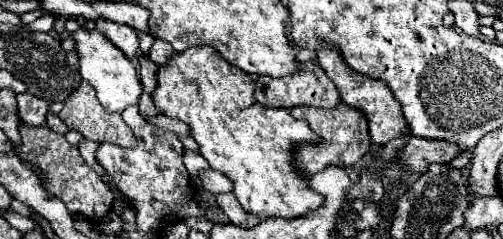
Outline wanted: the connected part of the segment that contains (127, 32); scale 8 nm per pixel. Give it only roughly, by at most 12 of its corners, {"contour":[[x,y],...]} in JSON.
{"contour":[[98,19],[102,31],[126,57],[138,53],[138,37],[132,27]]}

